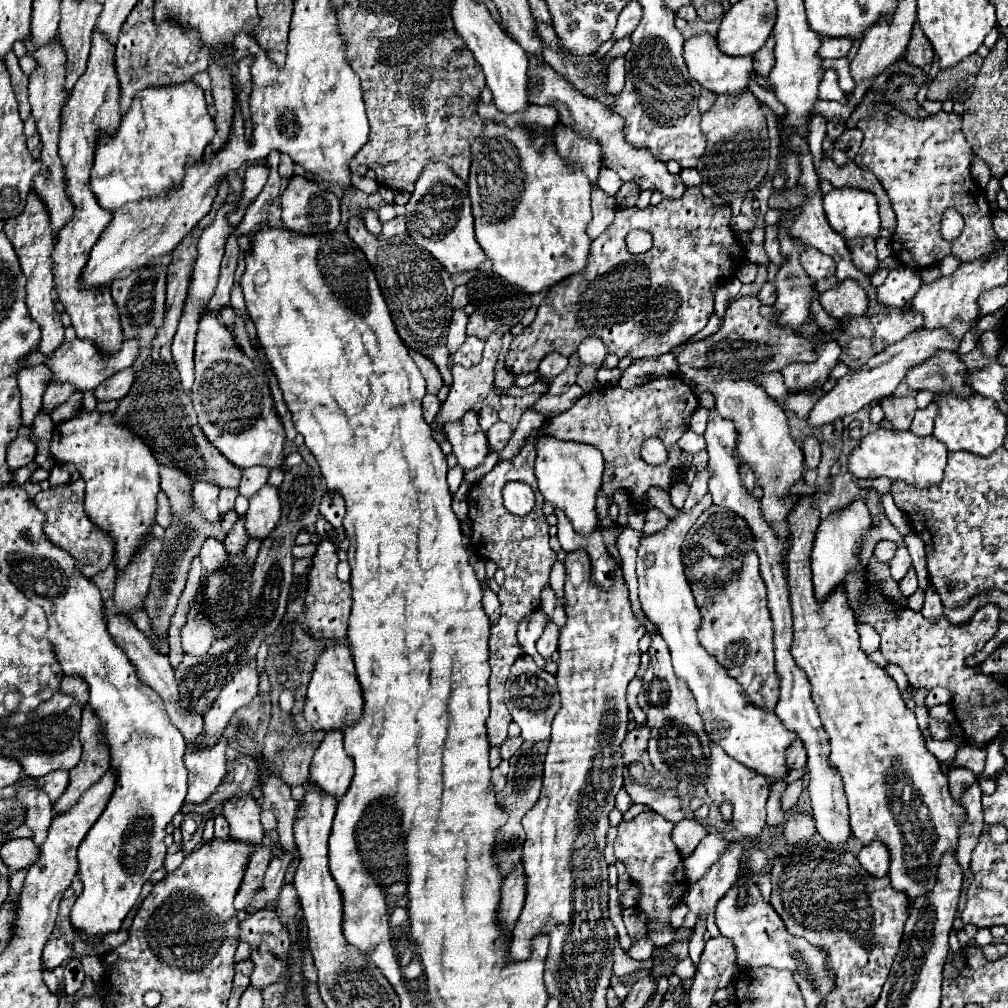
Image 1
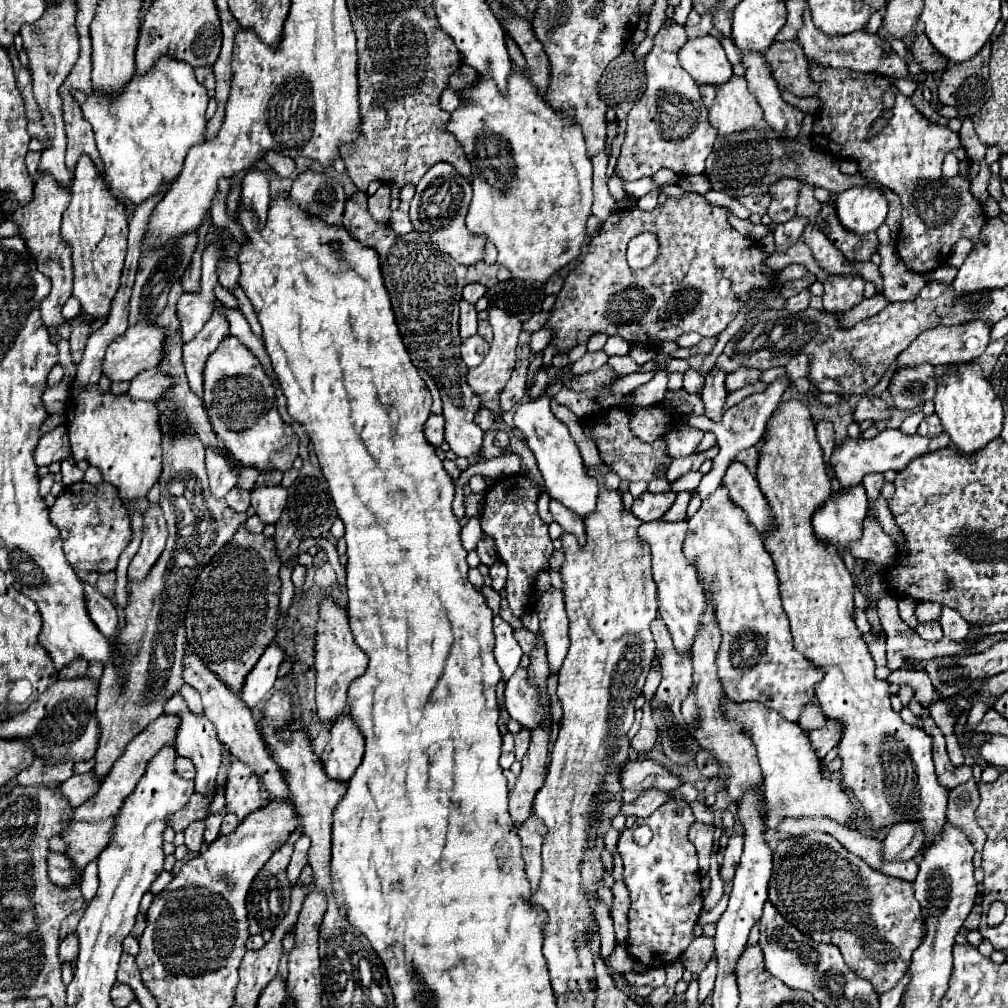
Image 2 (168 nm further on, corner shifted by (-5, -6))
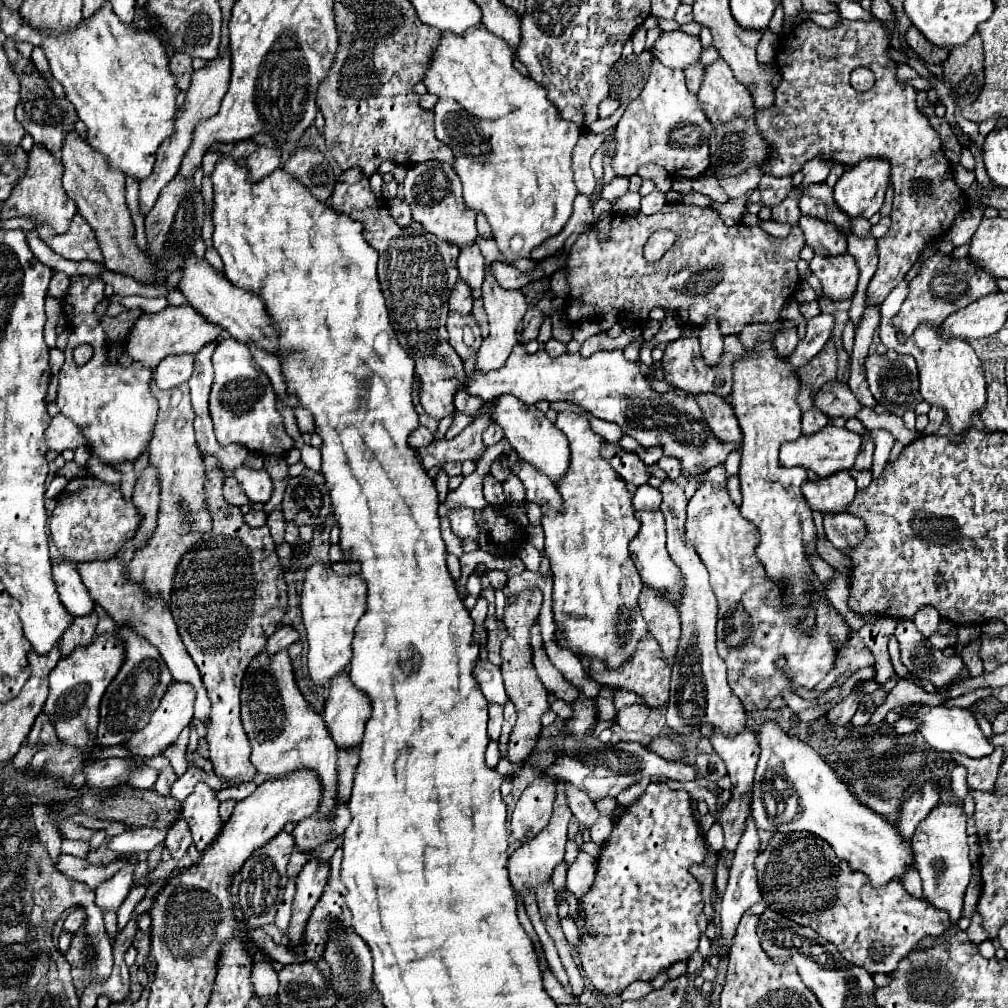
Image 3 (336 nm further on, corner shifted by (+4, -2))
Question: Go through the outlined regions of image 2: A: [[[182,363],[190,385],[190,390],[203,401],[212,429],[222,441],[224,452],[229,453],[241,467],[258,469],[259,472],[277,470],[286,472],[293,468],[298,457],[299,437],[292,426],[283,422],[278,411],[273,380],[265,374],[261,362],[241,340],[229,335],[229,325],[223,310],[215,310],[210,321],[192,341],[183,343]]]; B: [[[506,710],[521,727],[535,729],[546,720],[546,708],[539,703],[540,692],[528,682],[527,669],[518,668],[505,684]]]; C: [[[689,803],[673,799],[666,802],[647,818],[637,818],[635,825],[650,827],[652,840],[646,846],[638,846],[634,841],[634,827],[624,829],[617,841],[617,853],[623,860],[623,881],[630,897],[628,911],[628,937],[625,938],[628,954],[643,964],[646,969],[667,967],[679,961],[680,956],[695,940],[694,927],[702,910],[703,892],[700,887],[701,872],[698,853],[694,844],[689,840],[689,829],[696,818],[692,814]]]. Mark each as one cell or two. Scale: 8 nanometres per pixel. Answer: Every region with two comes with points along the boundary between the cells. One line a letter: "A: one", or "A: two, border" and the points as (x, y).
A: two, border (228, 334), (204, 363), (203, 400)
B: one
C: one

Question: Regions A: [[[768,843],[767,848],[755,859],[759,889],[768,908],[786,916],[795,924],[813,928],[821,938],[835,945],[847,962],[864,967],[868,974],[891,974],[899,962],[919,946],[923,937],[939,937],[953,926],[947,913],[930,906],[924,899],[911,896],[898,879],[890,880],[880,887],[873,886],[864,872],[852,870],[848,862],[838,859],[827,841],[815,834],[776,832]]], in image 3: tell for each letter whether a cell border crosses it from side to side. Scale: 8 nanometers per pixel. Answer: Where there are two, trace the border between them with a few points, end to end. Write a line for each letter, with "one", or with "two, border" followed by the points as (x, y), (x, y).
A: one

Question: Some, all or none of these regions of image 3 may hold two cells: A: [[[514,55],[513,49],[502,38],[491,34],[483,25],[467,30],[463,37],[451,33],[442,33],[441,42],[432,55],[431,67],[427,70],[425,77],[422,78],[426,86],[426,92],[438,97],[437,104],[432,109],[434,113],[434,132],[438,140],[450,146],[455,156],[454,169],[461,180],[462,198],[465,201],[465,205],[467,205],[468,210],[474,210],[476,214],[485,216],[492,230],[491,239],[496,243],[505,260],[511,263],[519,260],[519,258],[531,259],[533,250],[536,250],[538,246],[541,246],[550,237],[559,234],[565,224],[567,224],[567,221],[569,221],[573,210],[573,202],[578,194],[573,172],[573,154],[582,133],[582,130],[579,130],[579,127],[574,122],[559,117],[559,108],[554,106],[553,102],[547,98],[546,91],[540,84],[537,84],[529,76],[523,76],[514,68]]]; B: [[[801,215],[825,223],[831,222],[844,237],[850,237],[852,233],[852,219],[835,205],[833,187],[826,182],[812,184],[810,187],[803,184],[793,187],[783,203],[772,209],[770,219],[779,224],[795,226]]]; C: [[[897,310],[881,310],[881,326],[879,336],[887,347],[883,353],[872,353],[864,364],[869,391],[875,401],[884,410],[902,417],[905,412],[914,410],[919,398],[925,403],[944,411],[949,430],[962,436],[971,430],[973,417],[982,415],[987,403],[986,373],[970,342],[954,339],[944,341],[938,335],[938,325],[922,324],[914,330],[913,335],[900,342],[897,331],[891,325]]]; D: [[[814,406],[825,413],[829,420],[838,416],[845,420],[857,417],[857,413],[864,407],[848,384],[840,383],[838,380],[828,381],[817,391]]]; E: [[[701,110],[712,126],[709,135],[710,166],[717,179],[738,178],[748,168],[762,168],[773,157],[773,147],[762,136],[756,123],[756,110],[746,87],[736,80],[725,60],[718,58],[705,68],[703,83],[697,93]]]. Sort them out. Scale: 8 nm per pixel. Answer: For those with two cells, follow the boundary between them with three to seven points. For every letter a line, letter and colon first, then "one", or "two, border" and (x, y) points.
A: one
B: two, border (810, 187), (800, 196), (799, 210), (802, 214)
C: two, border (887, 350), (907, 353), (914, 359), (918, 372), (919, 397)
D: one
E: one

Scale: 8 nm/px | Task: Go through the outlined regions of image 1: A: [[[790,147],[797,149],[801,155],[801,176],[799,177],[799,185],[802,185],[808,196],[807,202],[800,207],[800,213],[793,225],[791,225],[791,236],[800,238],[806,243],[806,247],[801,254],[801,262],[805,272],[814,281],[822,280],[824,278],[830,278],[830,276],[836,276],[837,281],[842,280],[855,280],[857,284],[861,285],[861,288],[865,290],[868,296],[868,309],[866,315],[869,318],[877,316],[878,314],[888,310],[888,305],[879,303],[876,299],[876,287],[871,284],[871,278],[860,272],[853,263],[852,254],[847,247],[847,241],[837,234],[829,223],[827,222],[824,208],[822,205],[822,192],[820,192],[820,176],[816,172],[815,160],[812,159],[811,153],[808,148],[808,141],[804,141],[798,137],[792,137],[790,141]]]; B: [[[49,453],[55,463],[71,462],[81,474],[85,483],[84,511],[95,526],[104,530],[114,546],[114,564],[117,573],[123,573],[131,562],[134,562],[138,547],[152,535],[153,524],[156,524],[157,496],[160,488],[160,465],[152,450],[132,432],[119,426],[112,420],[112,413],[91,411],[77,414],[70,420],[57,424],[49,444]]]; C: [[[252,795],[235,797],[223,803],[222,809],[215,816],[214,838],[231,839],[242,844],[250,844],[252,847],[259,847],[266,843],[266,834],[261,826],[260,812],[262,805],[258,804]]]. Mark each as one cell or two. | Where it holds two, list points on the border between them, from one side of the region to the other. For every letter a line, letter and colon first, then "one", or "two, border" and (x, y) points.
A: two, border (806, 245), (816, 247), (832, 259), (835, 265), (834, 275)
B: one
C: two, border (220, 811), (228, 823), (229, 837)

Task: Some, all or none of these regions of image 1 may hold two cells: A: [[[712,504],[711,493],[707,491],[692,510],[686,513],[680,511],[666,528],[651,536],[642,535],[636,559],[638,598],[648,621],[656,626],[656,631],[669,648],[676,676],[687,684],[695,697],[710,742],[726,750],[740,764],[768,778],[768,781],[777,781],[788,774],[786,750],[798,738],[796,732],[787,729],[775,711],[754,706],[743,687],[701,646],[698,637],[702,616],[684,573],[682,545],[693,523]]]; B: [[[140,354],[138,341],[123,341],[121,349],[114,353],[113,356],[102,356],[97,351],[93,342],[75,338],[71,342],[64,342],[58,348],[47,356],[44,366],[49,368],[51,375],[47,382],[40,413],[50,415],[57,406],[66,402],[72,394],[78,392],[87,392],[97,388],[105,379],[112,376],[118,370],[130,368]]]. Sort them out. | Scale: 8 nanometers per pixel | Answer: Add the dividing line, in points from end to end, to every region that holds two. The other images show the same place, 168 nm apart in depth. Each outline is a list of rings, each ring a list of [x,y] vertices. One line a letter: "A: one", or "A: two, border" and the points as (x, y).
A: one
B: two, border (46, 386), (51, 383), (68, 383), (77, 391)

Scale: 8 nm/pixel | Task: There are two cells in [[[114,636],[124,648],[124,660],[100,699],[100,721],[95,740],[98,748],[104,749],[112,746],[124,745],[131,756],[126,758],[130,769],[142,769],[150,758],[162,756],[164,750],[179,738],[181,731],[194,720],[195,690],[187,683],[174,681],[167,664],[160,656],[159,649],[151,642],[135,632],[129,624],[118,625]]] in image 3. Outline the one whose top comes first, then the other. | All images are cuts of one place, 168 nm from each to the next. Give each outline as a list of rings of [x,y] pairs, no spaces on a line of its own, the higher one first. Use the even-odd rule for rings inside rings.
[[[129,624],[118,625],[116,629],[114,636],[124,648],[124,660],[119,673],[109,683],[100,699],[100,721],[95,740],[102,750],[109,746],[124,745],[135,731],[142,730],[174,681],[156,646],[135,632]]]
[[[177,681],[171,682],[170,689],[167,689],[167,693],[163,695],[159,707],[151,714],[149,723],[142,730],[135,731],[135,734],[124,742],[125,748],[131,752],[131,756],[126,758],[130,769],[142,769],[150,758],[162,756],[164,750],[179,738],[183,728],[194,720],[195,698],[196,693],[191,685]]]

